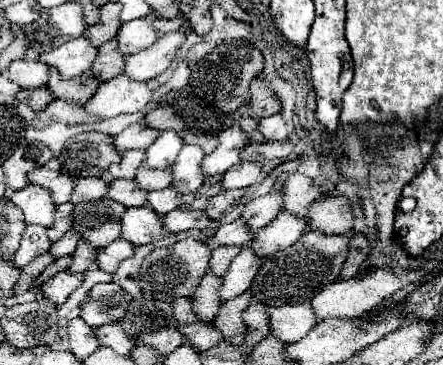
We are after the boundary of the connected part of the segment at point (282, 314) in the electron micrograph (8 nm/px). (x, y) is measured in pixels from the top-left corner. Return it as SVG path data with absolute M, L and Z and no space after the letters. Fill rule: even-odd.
M307 302L273 308L269 320L271 320L271 336L275 336L283 344L293 344L301 340L319 322Z

